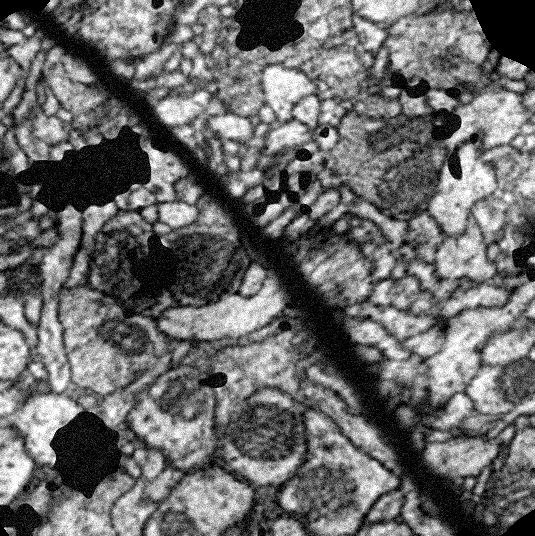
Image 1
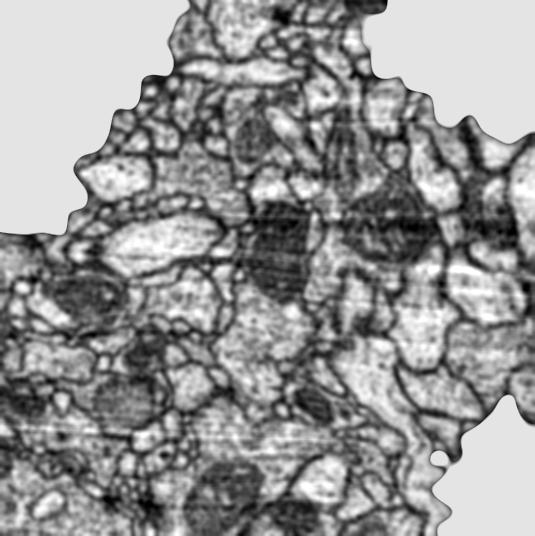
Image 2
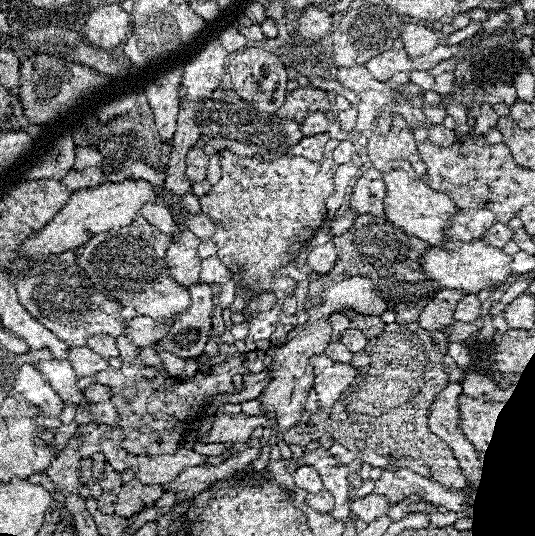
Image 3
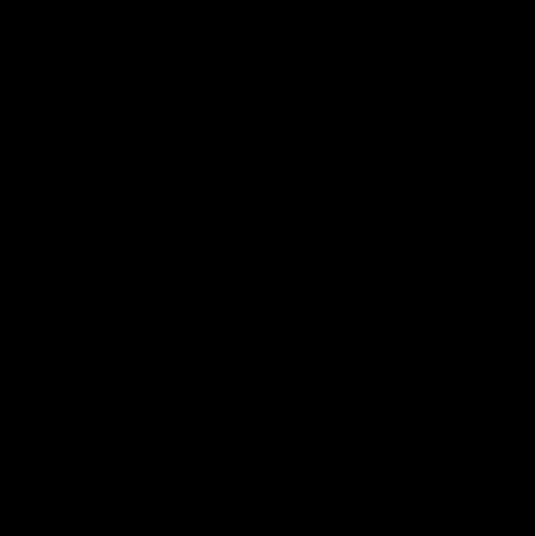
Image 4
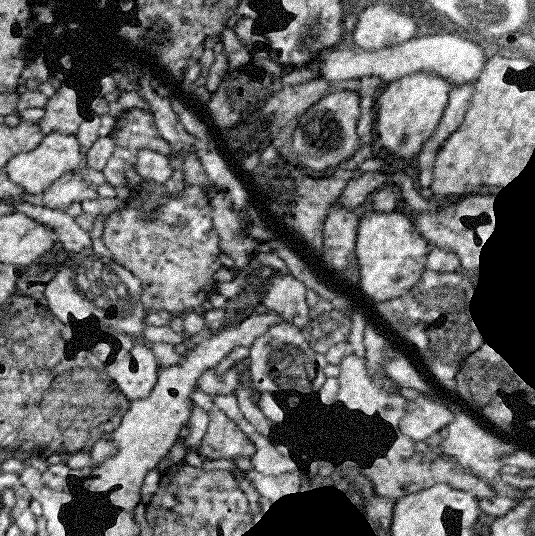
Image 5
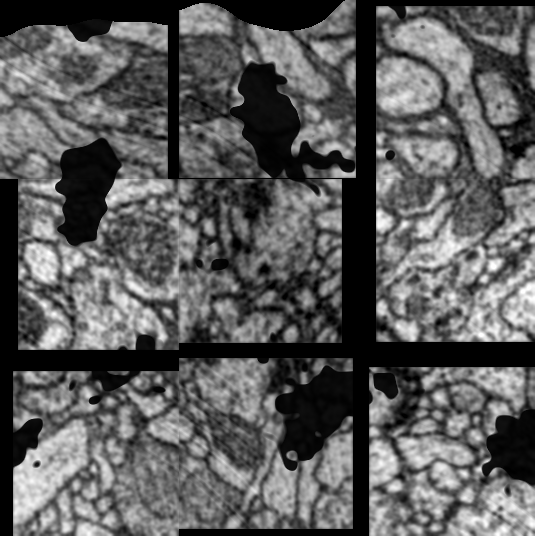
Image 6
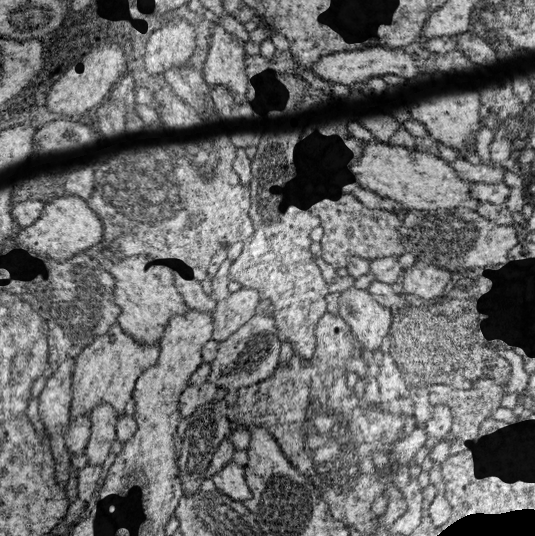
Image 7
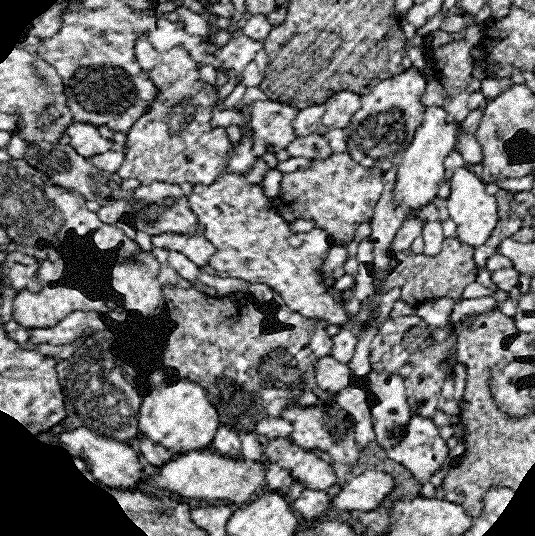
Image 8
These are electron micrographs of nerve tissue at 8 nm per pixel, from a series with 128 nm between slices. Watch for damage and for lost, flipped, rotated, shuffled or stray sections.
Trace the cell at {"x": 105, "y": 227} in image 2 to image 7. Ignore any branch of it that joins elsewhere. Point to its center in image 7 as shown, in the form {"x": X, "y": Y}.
{"x": 481, "y": 174}

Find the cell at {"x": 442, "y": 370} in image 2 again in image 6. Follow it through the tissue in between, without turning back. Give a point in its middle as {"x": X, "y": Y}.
{"x": 14, "y": 130}

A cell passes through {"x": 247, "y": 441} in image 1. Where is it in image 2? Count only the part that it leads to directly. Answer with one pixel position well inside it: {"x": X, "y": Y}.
{"x": 439, "y": 187}

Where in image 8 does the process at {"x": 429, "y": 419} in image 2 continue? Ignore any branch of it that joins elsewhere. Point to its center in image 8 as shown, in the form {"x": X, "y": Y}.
{"x": 16, "y": 270}

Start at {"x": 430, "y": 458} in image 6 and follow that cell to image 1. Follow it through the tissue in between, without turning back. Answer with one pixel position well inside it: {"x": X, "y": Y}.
{"x": 462, "y": 255}

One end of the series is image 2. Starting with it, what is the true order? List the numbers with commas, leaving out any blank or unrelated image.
2, 7, 8, 6, 5, 3, 1

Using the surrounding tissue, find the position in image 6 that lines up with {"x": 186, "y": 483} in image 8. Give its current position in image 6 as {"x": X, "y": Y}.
{"x": 282, "y": 55}

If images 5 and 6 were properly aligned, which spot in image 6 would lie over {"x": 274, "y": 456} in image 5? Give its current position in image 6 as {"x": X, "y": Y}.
{"x": 72, "y": 269}

